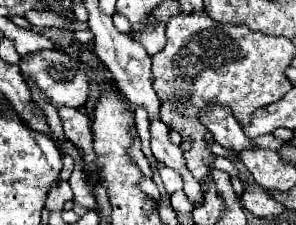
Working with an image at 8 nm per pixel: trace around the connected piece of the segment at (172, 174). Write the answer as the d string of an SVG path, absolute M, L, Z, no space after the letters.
M162 167L160 169L160 177L162 177L162 183L164 183L164 189L168 193L174 193L174 191L180 191L184 187L184 181L180 177L180 173L176 169L170 169L170 167Z

